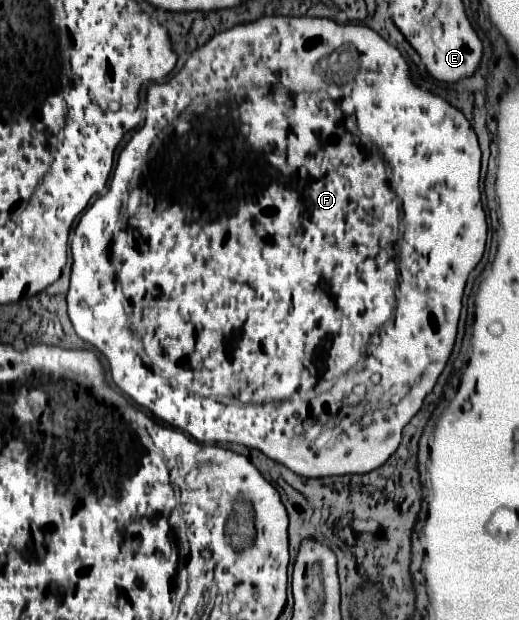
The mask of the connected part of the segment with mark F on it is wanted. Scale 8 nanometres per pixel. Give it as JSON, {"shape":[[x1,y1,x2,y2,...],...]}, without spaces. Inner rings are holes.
{"shape":[[262,17,260,21,234,25,224,33,216,33,216,37,196,49,196,53,190,53,180,73,166,83,152,83,146,89,144,125,136,129,120,151,108,191,84,211,74,229,74,263,66,297,68,317,76,335,106,357,112,381,118,389,154,417,188,433,196,441,238,443,258,449,300,477,364,475,384,465,398,449,404,425,420,411,426,395,444,371,456,341,466,279,484,255,486,233,488,223,480,195,480,147,476,133,468,119,448,101,414,87,408,77,408,65,396,47,366,25,340,25,326,17],[342,47,356,49,358,53,348,55,350,85,336,85,340,91,344,89,344,93,350,93,350,139,346,115,340,107,344,97,326,97,324,89,330,83,318,73,318,63],[402,221,406,233,398,245],[370,347,376,347,378,355,368,353,362,369,376,381,376,389,382,389,380,401,376,401,372,409,360,409,360,417,348,417,348,421,344,421,344,417,332,413,332,405,328,405,324,397,316,397,314,401,302,399,312,393,320,379,328,377,328,371,330,381,350,373,364,349],[294,437,298,437,300,443,292,447,290,441]]}

